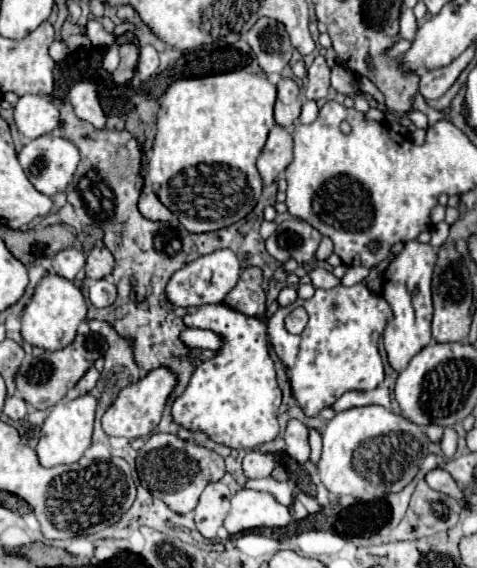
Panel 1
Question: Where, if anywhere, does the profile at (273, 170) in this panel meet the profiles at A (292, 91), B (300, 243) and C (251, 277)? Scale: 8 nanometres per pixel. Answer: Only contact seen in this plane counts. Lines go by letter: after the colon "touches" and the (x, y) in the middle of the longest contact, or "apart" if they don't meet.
A: touches (284, 127)
B: apart
C: apart

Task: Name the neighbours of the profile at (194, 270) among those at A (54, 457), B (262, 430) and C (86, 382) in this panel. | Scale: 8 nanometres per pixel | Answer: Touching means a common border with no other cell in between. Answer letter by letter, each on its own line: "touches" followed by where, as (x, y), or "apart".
A: apart
B: touches (205, 304)
C: apart

